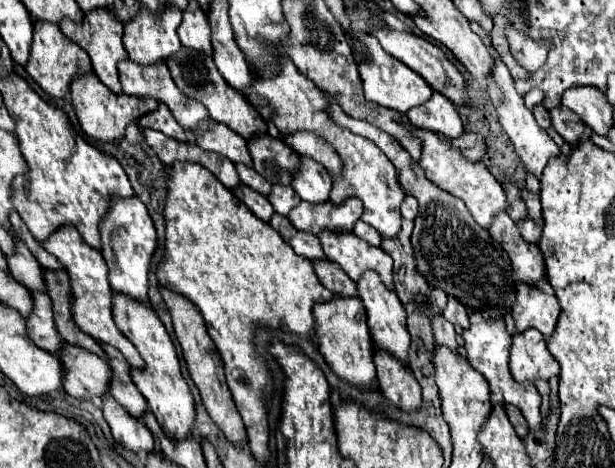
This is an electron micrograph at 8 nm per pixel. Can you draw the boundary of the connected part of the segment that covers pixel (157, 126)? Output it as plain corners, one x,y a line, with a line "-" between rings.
159,104
157,112
149,112
149,116
137,120
137,126
139,126
141,134
145,128
153,128
153,130
163,132
165,136
175,138
175,140
187,140
187,132
177,124
177,120
169,112
169,108
165,108
165,104

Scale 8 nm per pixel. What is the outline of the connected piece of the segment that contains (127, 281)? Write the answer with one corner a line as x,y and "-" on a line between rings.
133,196
133,200
115,200
113,210
109,210
109,216
105,216
105,224
101,224
101,236
103,258
109,264
111,288
129,296
131,300
149,304
149,268
157,250
157,232
143,202
137,196

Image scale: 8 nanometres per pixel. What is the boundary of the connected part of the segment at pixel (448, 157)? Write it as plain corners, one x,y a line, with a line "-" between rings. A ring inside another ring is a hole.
419,130
417,134
423,140
423,156
419,160
419,166
425,170
425,176
433,184
443,188
445,192
461,198
465,202
467,210
471,212
471,216
475,218
475,222
487,230
493,224
495,216
499,212
507,210
505,192
503,192
501,184
497,182
497,178
481,162
475,162
475,164
467,162
455,148
449,146
449,140
443,138
441,134
435,134
429,130

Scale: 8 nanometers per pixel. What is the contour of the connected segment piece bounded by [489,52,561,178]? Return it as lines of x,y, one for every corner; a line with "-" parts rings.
493,52
493,58
495,58
493,88
489,88
489,96
491,96
491,100
493,100
495,108
497,108
499,122
501,122
501,126
503,126
503,130
509,134
509,138
511,138
511,142
513,142
513,146
515,146
515,152
517,152
517,156
521,158
521,162
525,164
527,172
533,174
533,176
537,176
537,178
541,178
543,168
547,166
547,162
549,162
551,158
561,156
561,148
559,148
559,146
551,140
551,136
535,122
531,110
525,108
523,98
517,96
517,92
515,92
515,88
513,88
513,80
511,80
511,76
509,76
509,70
505,68
505,64
501,64
497,52

